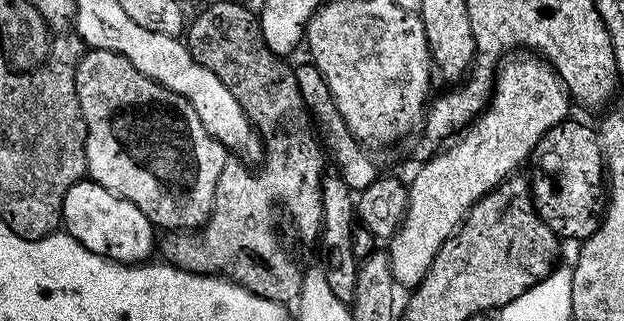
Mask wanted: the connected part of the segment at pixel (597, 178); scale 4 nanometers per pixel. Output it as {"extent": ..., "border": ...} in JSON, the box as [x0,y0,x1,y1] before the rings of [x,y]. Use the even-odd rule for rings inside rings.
{"extent":[530,118,604,242],"border":[[[575,118],[561,120],[540,138],[530,157],[530,194],[540,218],[563,241],[581,242],[594,233],[604,211],[604,169],[598,133]]]}

